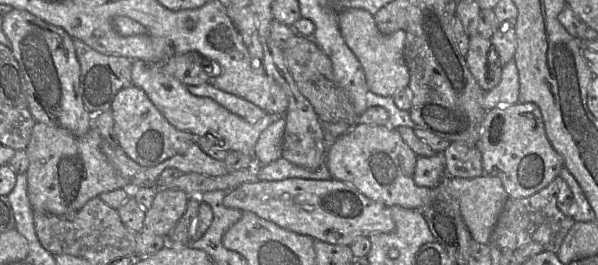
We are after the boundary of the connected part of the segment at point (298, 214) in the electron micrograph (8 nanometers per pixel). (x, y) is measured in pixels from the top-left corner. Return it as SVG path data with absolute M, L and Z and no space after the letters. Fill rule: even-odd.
M334 178L245 182L227 192L223 205L254 212L284 229L330 244L350 246L358 237L390 233L395 228L388 206L366 197L352 184Z

